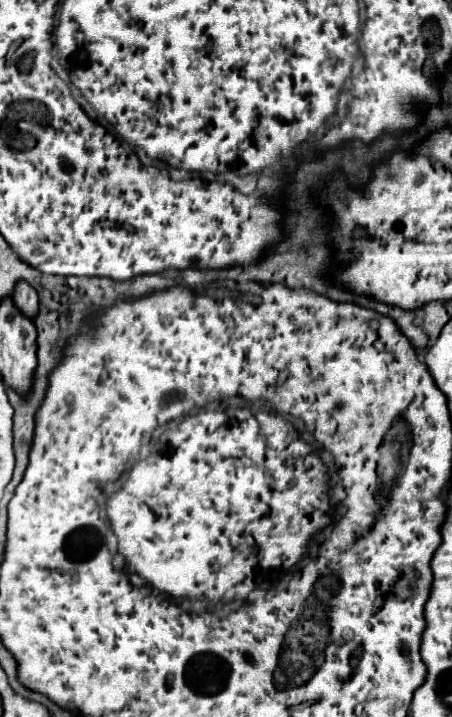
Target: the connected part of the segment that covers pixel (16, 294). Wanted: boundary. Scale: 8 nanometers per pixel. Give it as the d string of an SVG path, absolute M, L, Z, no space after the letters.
M16 282L16 286L14 286L14 292L12 292L12 298L14 298L14 304L24 312L24 314L28 314L30 318L34 318L36 316L36 312L38 312L38 296L36 296L36 290L30 286L30 284L26 284L26 282Z

